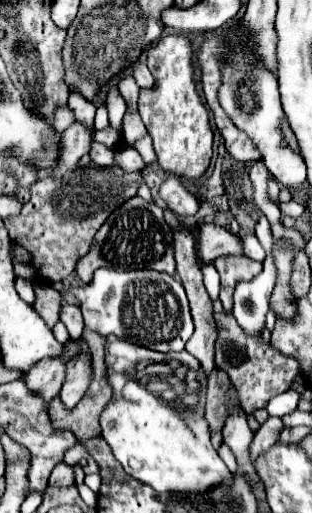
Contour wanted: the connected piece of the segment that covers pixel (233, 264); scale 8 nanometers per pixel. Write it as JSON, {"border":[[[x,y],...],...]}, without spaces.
{"border":[[[228,255],[228,257],[218,257],[214,261],[214,267],[220,273],[220,301],[226,311],[232,309],[232,293],[234,287],[240,281],[250,281],[262,271],[262,263],[252,261],[244,255]]]}

